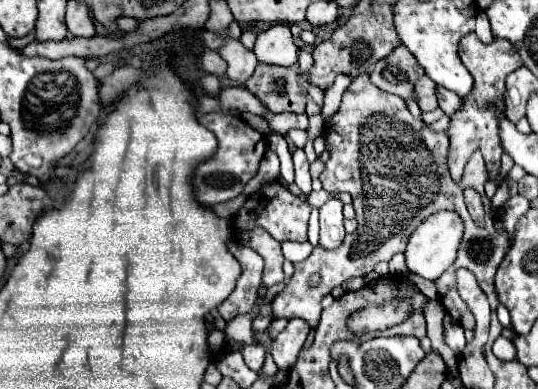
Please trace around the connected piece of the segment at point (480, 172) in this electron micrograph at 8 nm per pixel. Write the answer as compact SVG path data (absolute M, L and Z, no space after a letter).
M477 150L473 154L473 162L469 162L469 186L473 186L479 194L485 194L483 186L487 180L489 180L489 172L487 172L487 166L485 166L481 152Z

